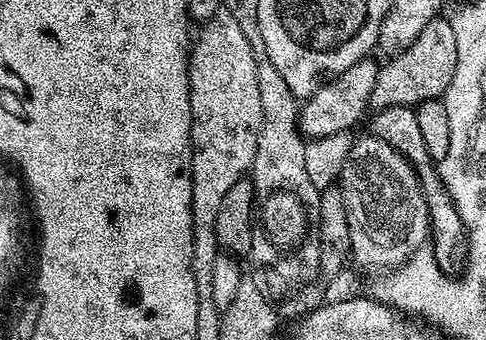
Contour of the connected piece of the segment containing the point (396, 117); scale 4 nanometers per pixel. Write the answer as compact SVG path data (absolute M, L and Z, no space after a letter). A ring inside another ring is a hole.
M414 106L386 107L383 110L375 110L369 115L369 133L373 137L384 140L384 144L392 144L401 154L409 158L410 165L418 174L418 183L424 192L424 200L428 204L430 213L430 232L432 235L432 253L434 261L442 267L443 271L453 271L457 262L465 263L468 258L468 235L466 225L460 220L460 212L450 197L450 191L442 182L438 174L438 168L432 156L428 156L428 148L424 145L424 136L420 133L420 124L416 121L416 109Z

